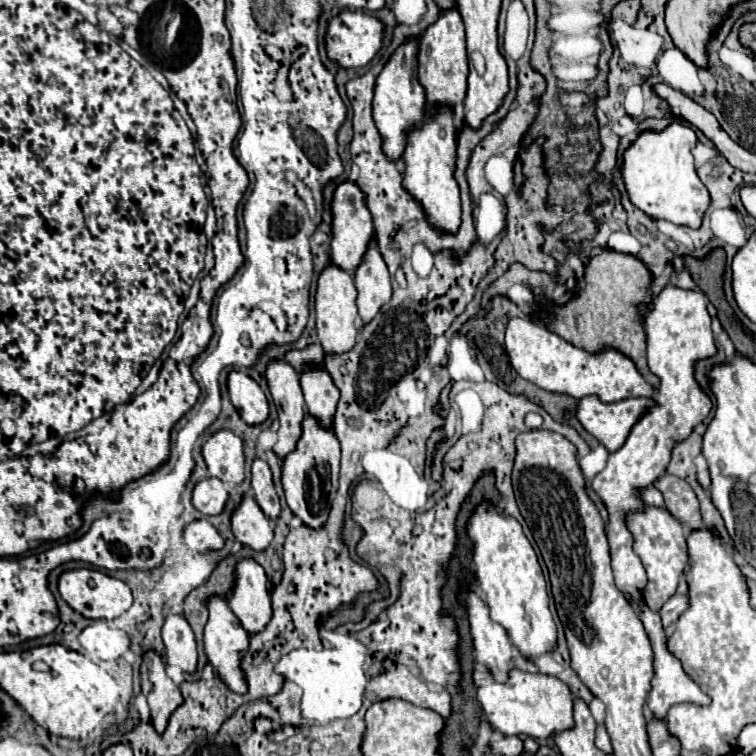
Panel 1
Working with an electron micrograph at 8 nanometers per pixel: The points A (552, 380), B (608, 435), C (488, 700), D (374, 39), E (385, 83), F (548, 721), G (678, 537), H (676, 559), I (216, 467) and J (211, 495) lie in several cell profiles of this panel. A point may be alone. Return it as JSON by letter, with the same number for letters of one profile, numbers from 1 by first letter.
{"A":1,"B":2,"C":3,"D":4,"E":5,"F":3,"G":6,"H":6,"I":7,"J":8}

